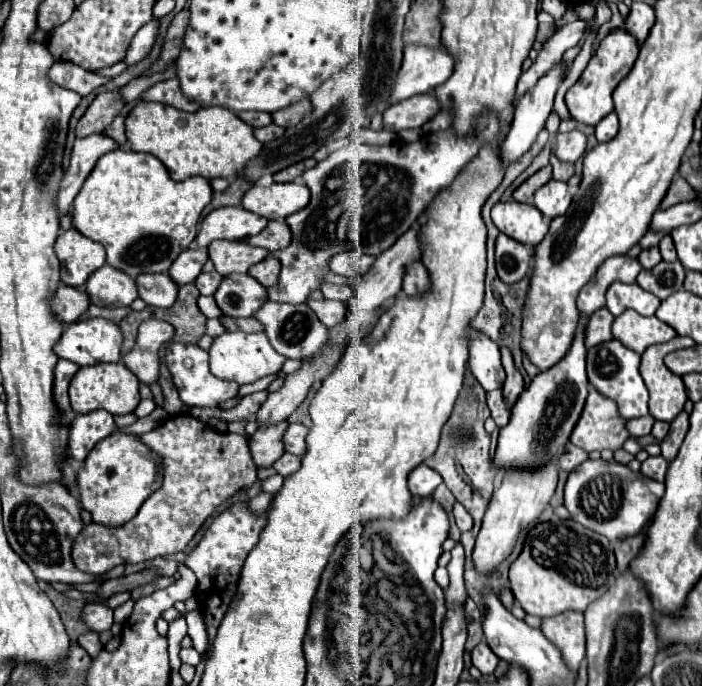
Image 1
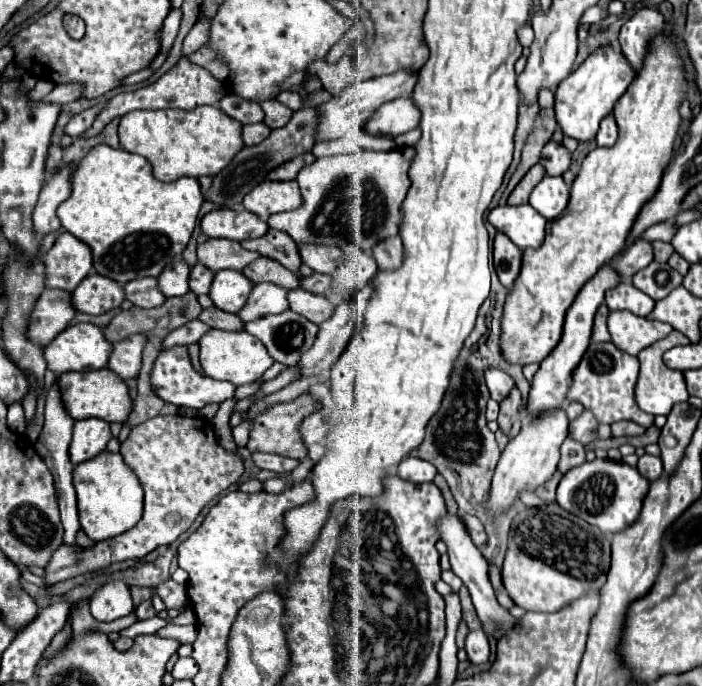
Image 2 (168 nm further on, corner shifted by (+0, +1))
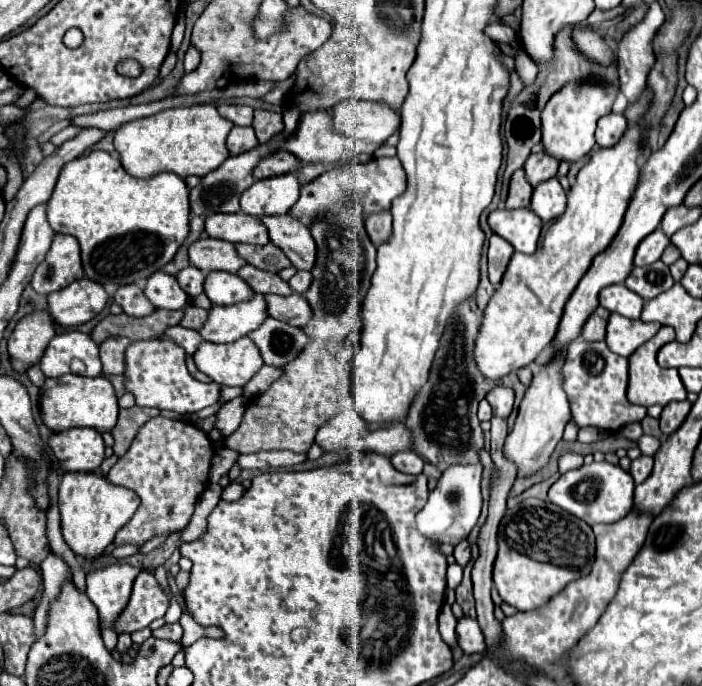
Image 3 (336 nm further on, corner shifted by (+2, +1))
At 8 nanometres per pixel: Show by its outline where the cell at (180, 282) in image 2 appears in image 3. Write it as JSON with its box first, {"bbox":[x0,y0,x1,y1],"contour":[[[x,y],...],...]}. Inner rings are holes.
{"bbox":[144,272,188,310],"contour":[[[154,272],[146,282],[144,294],[154,308],[182,310],[188,304],[188,294],[176,284],[176,278],[168,276],[166,272]]]}

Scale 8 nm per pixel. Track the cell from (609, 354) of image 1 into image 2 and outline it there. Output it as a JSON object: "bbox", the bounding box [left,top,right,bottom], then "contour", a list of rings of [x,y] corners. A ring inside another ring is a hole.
{"bbox":[568,342,654,426],"contour":[[[592,342],[586,350],[586,356],[582,358],[582,362],[578,364],[574,376],[572,376],[572,386],[568,392],[568,400],[570,402],[580,402],[584,404],[584,408],[590,408],[594,412],[594,416],[598,416],[598,420],[602,424],[612,424],[618,420],[632,420],[638,422],[640,426],[652,426],[654,416],[648,412],[642,412],[636,404],[636,396],[634,396],[634,388],[638,382],[638,358],[630,356],[626,352],[622,352],[620,348],[616,348],[612,342]]]}

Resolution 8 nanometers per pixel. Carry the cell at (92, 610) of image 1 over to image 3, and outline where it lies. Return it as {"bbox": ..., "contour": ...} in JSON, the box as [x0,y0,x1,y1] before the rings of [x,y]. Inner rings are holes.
{"bbox":[86,564,140,652],"contour":[[[110,564],[86,574],[86,594],[102,618],[102,638],[108,652],[116,648],[118,636],[112,632],[112,624],[116,616],[120,616],[124,604],[128,604],[128,596],[138,572],[140,568],[130,564]]]}

